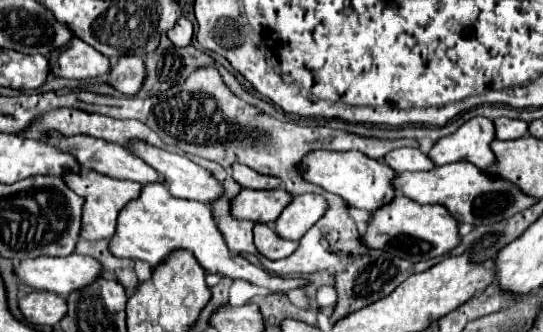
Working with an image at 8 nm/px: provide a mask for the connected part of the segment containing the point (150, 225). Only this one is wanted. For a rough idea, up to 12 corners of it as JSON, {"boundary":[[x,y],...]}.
{"boundary":[[162,183],[118,217],[110,251],[152,267],[186,249],[208,271],[288,293],[284,279],[230,255],[208,205]]}

